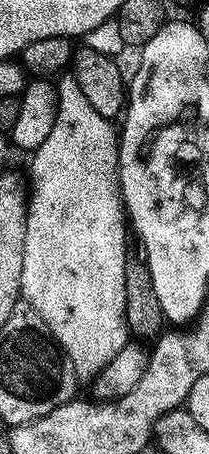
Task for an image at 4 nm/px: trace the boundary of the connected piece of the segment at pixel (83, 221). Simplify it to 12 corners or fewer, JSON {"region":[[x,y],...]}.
{"region":[[74,75],[34,150],[21,297],[80,382],[129,344],[119,133]]}

